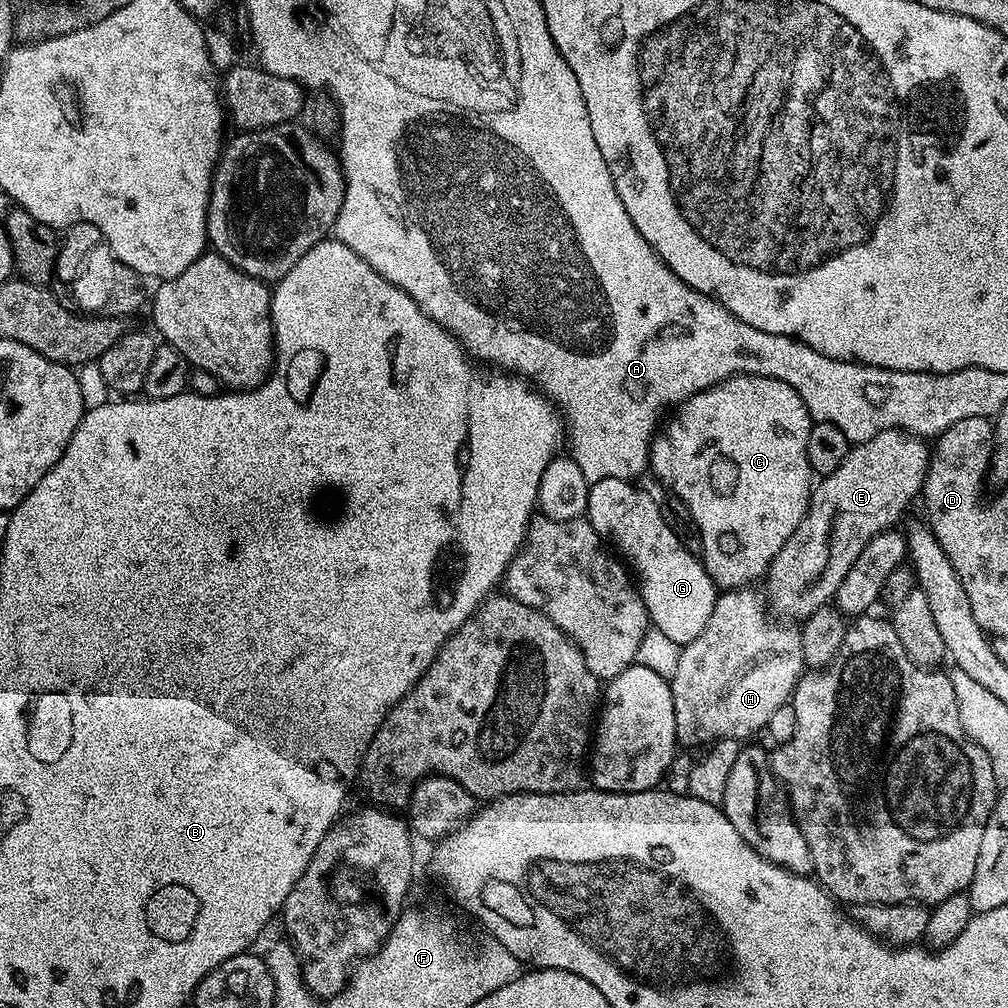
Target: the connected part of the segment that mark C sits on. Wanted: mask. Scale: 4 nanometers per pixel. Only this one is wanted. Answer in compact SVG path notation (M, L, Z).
M731 376L729 380L724 380L721 384L716 384L713 388L708 388L704 392L694 394L690 399L685 400L671 413L672 421L668 424L668 429L661 431L652 437L652 449L648 455L651 475L656 475L668 489L671 495L678 497L686 506L690 506L690 514L694 514L696 532L700 536L700 544L704 547L702 559L704 568L710 574L710 578L720 590L731 590L733 588L747 588L755 585L756 579L763 577L769 566L774 562L778 550L786 546L786 538L798 530L798 522L808 509L808 503L812 500L812 489L814 487L814 473L810 462L806 458L806 442L810 442L810 430L814 423L811 414L806 410L806 402L794 390L794 386L786 386L778 378L766 378L765 376Z

